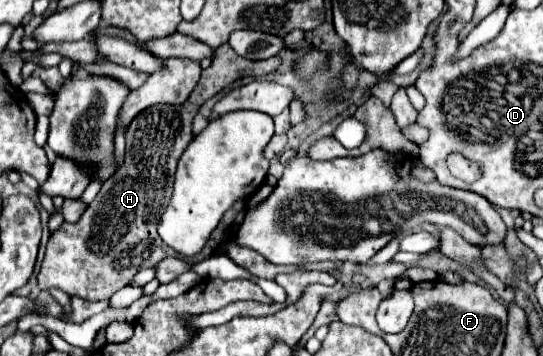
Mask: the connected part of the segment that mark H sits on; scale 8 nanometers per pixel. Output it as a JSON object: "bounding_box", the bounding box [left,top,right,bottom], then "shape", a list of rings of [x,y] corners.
{"bounding_box":[37,44,280,300],"shape":[[[222,44],[220,48],[214,50],[214,58],[212,64],[202,70],[202,76],[194,88],[194,92],[190,94],[190,98],[182,104],[182,106],[150,106],[148,110],[142,110],[128,126],[128,134],[126,134],[126,156],[124,156],[124,164],[112,174],[112,178],[108,178],[102,184],[102,190],[98,192],[98,196],[92,200],[92,204],[86,208],[86,212],[80,216],[78,222],[68,224],[64,222],[48,240],[44,262],[37,276],[38,285],[42,290],[50,287],[62,288],[66,290],[70,296],[82,296],[86,300],[108,300],[114,290],[120,290],[122,286],[128,284],[130,276],[134,276],[134,272],[138,270],[138,266],[154,266],[160,258],[168,258],[168,256],[180,256],[176,254],[176,250],[172,250],[170,246],[164,246],[164,242],[160,242],[158,236],[158,220],[160,220],[160,212],[164,210],[164,204],[170,202],[172,196],[172,184],[174,184],[174,170],[176,170],[176,162],[182,156],[182,152],[186,150],[186,146],[192,140],[192,120],[198,114],[198,108],[210,100],[212,96],[216,96],[220,90],[224,90],[228,84],[232,84],[234,80],[242,78],[242,76],[254,76],[260,78],[268,72],[272,72],[276,66],[280,64],[278,58],[268,58],[268,60],[248,60],[248,58],[240,58],[230,44]]]}

